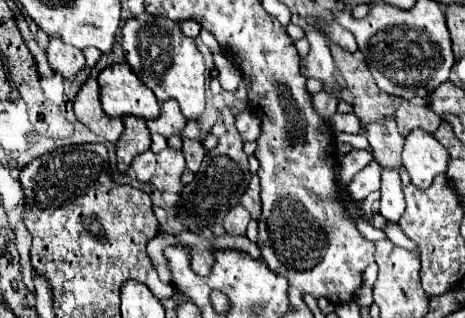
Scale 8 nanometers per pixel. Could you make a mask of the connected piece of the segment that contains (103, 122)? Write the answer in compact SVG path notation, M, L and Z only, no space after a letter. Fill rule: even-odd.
M86 80L82 84L82 88L74 100L74 114L94 134L106 138L112 144L116 144L124 132L122 120L110 120L104 114L102 106L100 106L100 94L98 94L96 80Z

